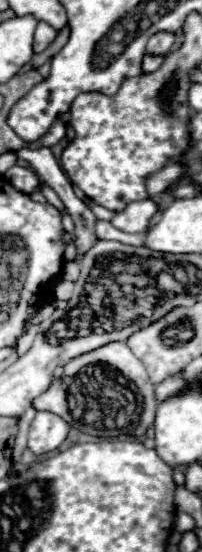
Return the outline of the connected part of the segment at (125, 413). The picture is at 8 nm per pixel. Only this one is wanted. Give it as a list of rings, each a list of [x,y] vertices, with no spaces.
[[[110,341],[98,349],[82,353],[64,365],[62,377],[56,377],[50,387],[32,401],[38,411],[60,415],[74,429],[96,437],[132,435],[144,437],[154,421],[156,397],[142,361],[128,349],[124,341]]]

